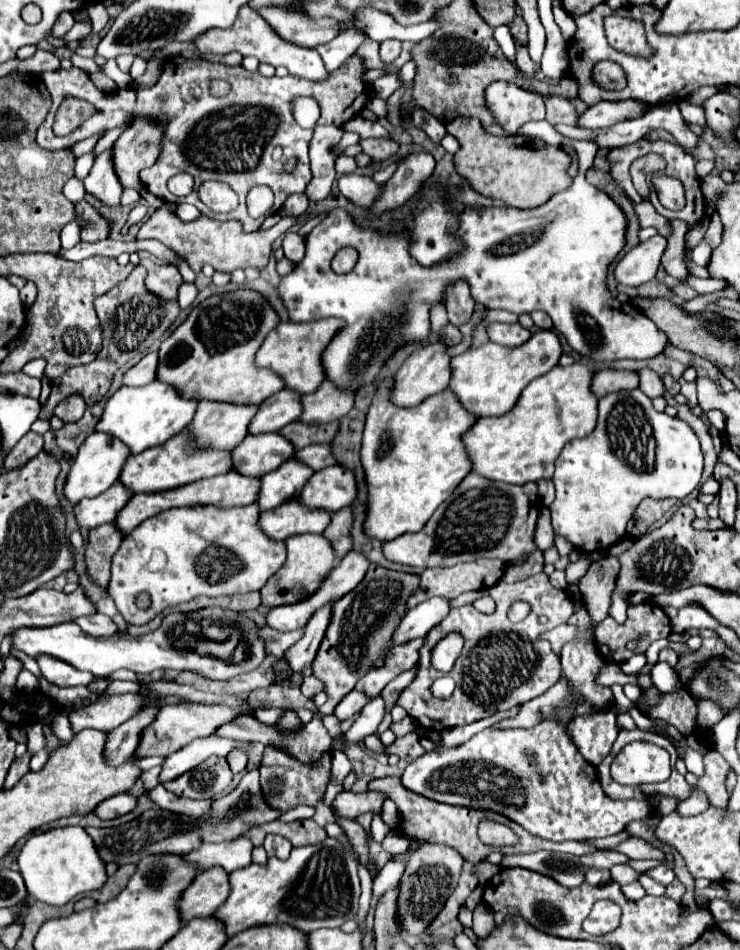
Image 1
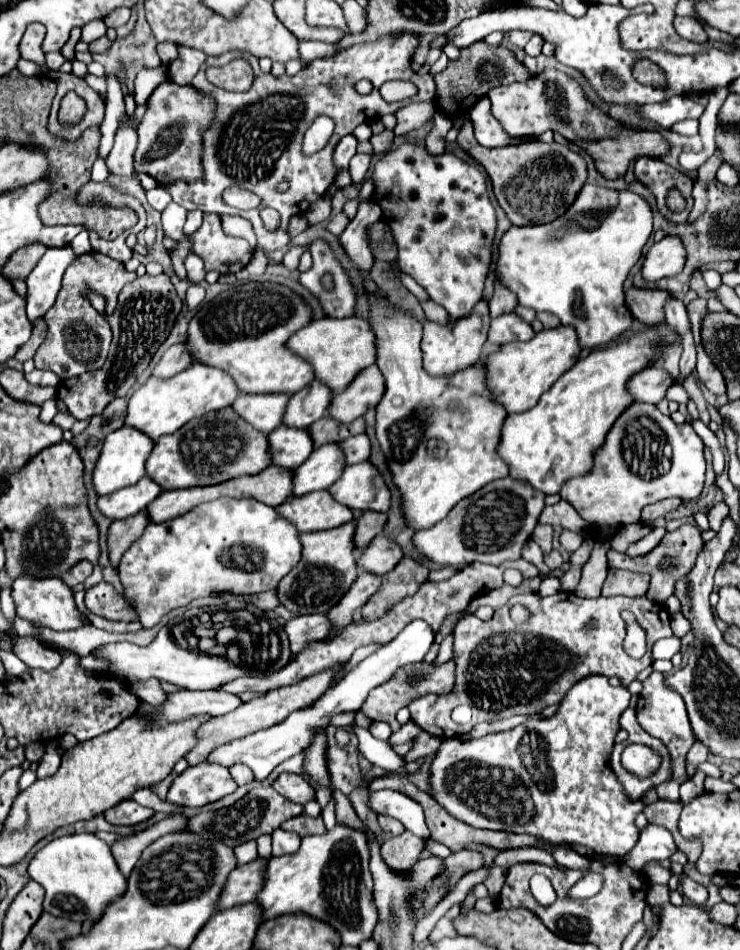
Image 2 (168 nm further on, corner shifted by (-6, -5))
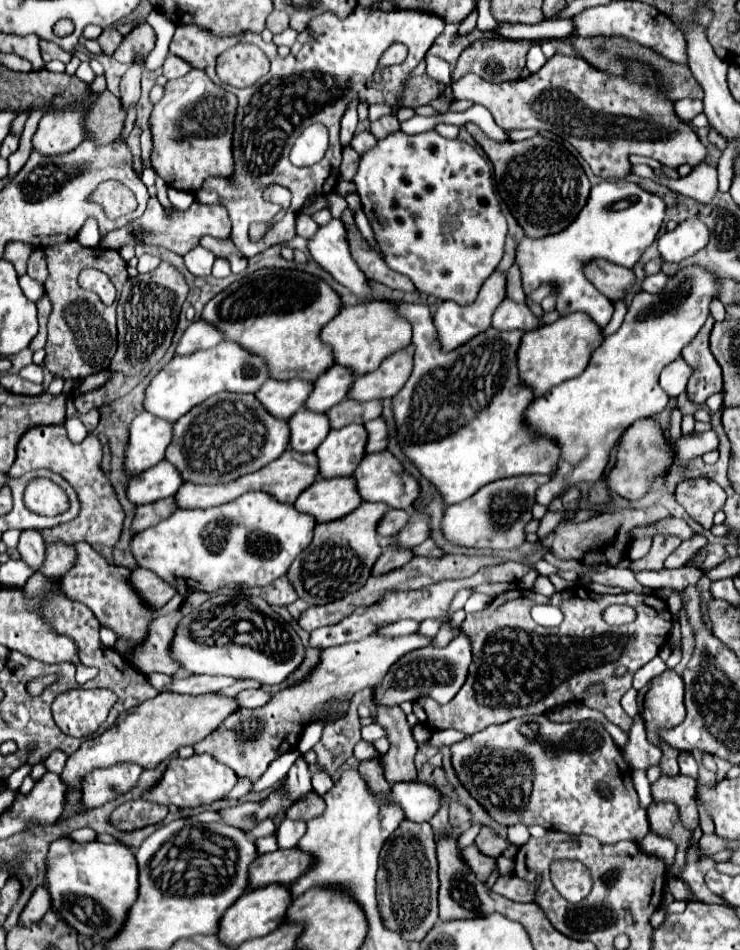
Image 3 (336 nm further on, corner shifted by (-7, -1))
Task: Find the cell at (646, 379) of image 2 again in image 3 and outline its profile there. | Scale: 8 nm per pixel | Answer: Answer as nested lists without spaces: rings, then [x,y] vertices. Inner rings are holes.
[[[677,358],[675,362],[671,362],[669,366],[663,368],[661,376],[659,376],[659,386],[671,396],[679,396],[685,386],[687,386],[687,380],[691,376],[691,368],[687,366],[687,362],[683,358]]]

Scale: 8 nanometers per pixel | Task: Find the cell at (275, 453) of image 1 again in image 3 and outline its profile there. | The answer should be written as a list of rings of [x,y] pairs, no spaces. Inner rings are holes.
[[[301,408],[295,416],[289,418],[289,448],[295,452],[313,452],[329,434],[329,424],[325,414],[307,412]]]

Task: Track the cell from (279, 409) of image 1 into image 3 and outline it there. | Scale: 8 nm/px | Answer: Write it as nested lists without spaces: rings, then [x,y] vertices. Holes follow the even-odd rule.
[[[331,366],[323,376],[315,380],[313,392],[309,394],[305,408],[311,412],[327,412],[339,404],[353,382],[353,372],[343,366]]]

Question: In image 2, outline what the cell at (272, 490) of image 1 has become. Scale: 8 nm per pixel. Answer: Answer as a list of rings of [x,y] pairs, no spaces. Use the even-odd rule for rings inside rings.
[[[338,442],[324,444],[312,450],[310,458],[296,468],[294,496],[302,496],[314,490],[328,490],[344,472],[346,458]]]

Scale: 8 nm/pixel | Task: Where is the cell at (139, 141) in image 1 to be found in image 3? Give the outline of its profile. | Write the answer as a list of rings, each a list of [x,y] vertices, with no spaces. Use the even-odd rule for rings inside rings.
[[[203,70],[169,80],[163,98],[153,106],[149,130],[153,138],[151,166],[167,182],[167,186],[195,192],[209,176],[227,176],[233,168],[231,132],[237,98],[211,84]]]

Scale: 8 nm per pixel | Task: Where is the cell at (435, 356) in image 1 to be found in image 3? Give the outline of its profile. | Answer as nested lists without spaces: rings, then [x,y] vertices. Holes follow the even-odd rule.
[[[493,272],[485,280],[485,284],[481,286],[481,292],[479,292],[477,300],[471,306],[459,306],[459,304],[455,304],[451,300],[441,302],[437,306],[437,312],[433,314],[433,322],[435,322],[435,328],[437,328],[437,340],[439,340],[441,350],[451,352],[451,350],[463,346],[465,342],[469,342],[471,338],[475,338],[477,334],[491,328],[491,316],[493,316],[495,308],[503,302],[503,298],[505,298],[505,274]]]

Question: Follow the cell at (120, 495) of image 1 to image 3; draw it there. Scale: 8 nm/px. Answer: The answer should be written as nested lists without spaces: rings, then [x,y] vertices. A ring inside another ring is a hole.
[[[161,460],[155,468],[149,468],[129,480],[127,498],[135,506],[151,504],[161,498],[175,496],[181,484],[183,484],[183,478],[179,476],[179,470],[167,460]]]

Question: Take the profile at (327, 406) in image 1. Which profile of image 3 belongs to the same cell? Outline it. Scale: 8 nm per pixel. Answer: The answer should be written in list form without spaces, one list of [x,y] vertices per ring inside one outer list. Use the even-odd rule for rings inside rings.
[[[403,348],[387,356],[381,362],[383,372],[379,366],[375,372],[369,372],[367,376],[357,378],[351,384],[349,398],[357,402],[369,402],[377,398],[395,396],[395,392],[403,388],[403,384],[407,382],[407,376],[411,374],[411,356],[413,356],[413,348]]]

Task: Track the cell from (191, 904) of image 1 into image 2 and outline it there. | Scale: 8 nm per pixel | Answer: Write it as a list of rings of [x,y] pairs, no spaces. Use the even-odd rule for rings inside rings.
[[[260,856],[250,864],[238,866],[228,878],[228,884],[218,902],[218,910],[252,902],[254,896],[258,896],[258,892],[262,890],[264,874],[266,874],[266,858],[260,858]]]

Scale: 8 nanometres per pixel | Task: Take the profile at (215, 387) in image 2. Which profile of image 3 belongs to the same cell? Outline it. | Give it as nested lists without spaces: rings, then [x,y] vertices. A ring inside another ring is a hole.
[[[221,342],[211,350],[199,350],[191,356],[175,356],[171,362],[167,362],[149,382],[147,390],[145,390],[145,398],[143,398],[143,408],[157,416],[163,418],[167,422],[177,422],[181,416],[185,416],[193,406],[205,402],[209,396],[219,394],[219,392],[255,392],[259,390],[259,386],[267,380],[267,368],[263,368],[263,360],[251,356],[249,352],[243,352],[243,348],[239,348],[233,342]]]

